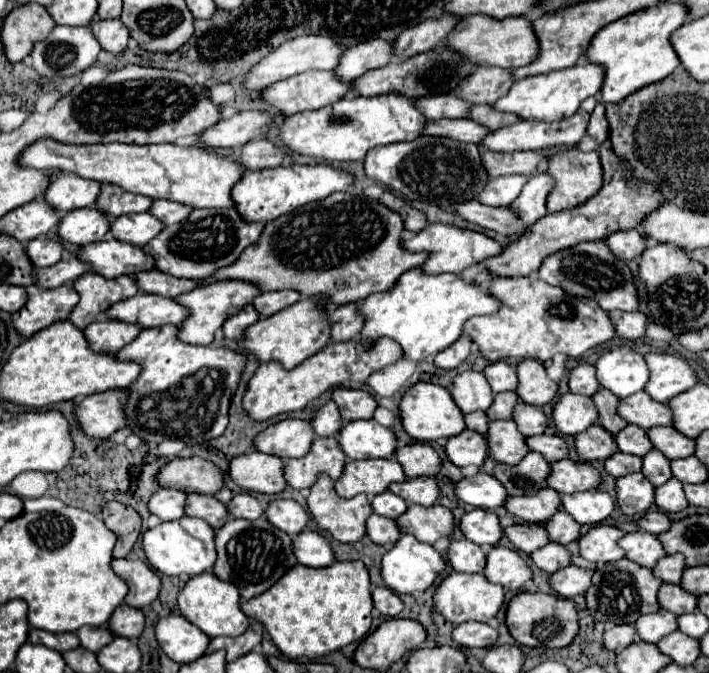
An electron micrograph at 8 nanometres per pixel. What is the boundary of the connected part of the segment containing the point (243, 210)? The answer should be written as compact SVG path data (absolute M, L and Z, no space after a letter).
M314 164L314 166L278 166L278 168L266 168L266 170L246 170L242 180L232 190L232 200L236 202L238 212L246 220L254 222L272 222L274 218L280 218L282 214L290 214L290 210L296 210L298 206L304 206L308 202L318 202L332 192L348 190L348 186L354 184L354 176L338 170L328 164Z

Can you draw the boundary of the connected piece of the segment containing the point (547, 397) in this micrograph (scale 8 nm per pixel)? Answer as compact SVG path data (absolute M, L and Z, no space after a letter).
M524 360L516 368L518 388L516 394L522 402L542 406L538 402L550 402L558 390L558 384L546 376L544 366L538 360Z

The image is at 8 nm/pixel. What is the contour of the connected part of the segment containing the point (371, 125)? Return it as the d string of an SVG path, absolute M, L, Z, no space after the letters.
M404 94L342 98L330 106L290 116L280 128L280 138L292 152L300 152L320 160L364 160L368 150L376 146L392 142L410 142L422 136L422 130L428 120L414 106L414 100L416 98L406 98Z

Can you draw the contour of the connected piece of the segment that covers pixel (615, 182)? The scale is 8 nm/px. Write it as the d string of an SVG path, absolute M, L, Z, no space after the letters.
M606 140L598 152L600 152L602 168L604 168L602 190L594 198L590 198L590 202L586 202L574 210L566 210L560 214L546 214L546 218L540 218L538 222L534 222L530 226L530 230L526 234L518 236L516 242L512 240L500 256L488 258L484 262L490 272L494 272L498 276L528 276L542 266L542 262L548 258L548 254L556 254L558 250L576 246L578 242L606 238L608 234L612 234L616 230L638 228L642 218L646 218L646 214L652 214L652 210L656 210L660 204L664 204L662 192L654 184L650 184L650 182L638 184L638 182L632 182L632 180L620 176L622 162L614 154L614 150L610 150L610 140Z

